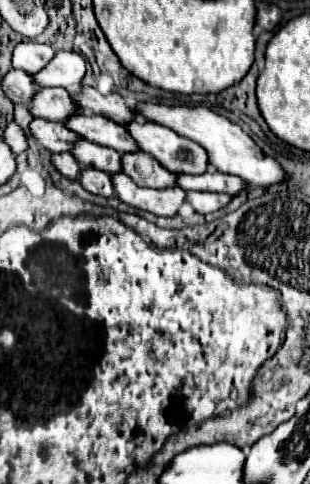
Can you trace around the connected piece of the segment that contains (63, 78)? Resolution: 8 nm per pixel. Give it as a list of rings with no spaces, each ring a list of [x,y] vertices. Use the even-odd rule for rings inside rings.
[[[56,51],[54,61],[38,71],[34,77],[34,85],[38,87],[64,87],[76,89],[84,77],[84,57],[74,51]]]

